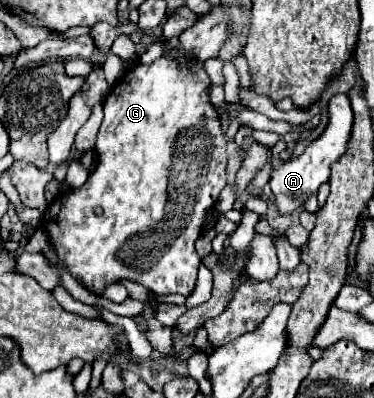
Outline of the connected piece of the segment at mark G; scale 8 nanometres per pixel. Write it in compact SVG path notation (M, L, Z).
M159 57L155 59L151 65L143 65L143 63L135 63L129 67L129 71L125 73L125 77L115 85L115 89L111 87L111 93L107 95L103 107L105 107L105 119L103 125L99 129L97 135L97 145L95 145L95 153L97 153L97 167L93 169L93 173L89 175L87 183L81 189L73 189L71 193L67 193L65 197L59 197L51 203L51 207L45 211L45 221L43 221L43 229L47 229L49 239L53 241L59 257L65 261L65 265L71 269L71 273L75 277L81 277L83 283L89 287L89 291L101 295L101 291L111 285L111 283L119 283L121 279L129 279L135 281L143 287L147 287L153 295L169 295L169 293L181 293L181 295L191 295L195 289L195 281L197 281L197 269L201 265L201 257L195 251L195 241L201 235L201 229L205 225L205 217L207 213L215 207L217 197L221 193L221 189L227 185L225 179L225 167L227 167L227 141L223 137L221 131L221 121L219 115L215 111L215 107L209 101L209 75L203 69L203 63L197 63L195 59L189 61L191 65L179 65L173 57Z

